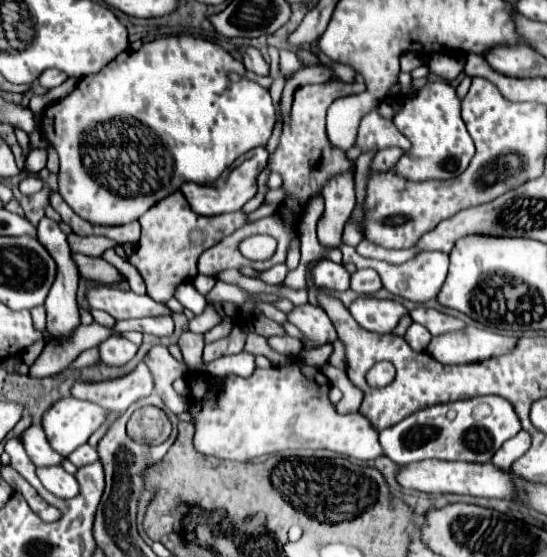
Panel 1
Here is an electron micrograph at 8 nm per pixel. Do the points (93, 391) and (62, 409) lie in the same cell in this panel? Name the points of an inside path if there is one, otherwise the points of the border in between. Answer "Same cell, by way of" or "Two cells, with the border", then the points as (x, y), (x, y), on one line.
Two cells, with the border (70, 397), (75, 397), (79, 400), (93, 402), (93, 404), (98, 404), (99, 406), (101, 406), (101, 408), (106, 408), (110, 411)

